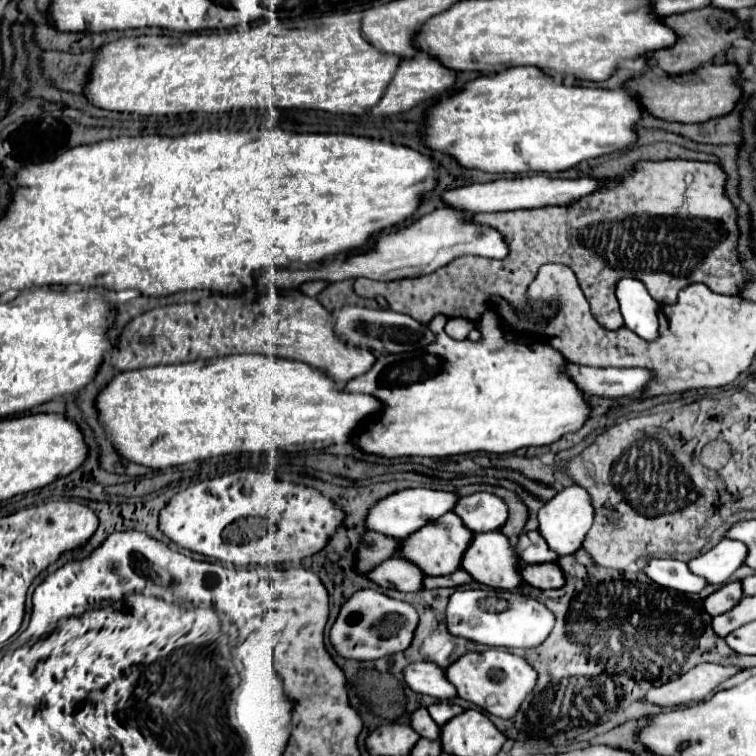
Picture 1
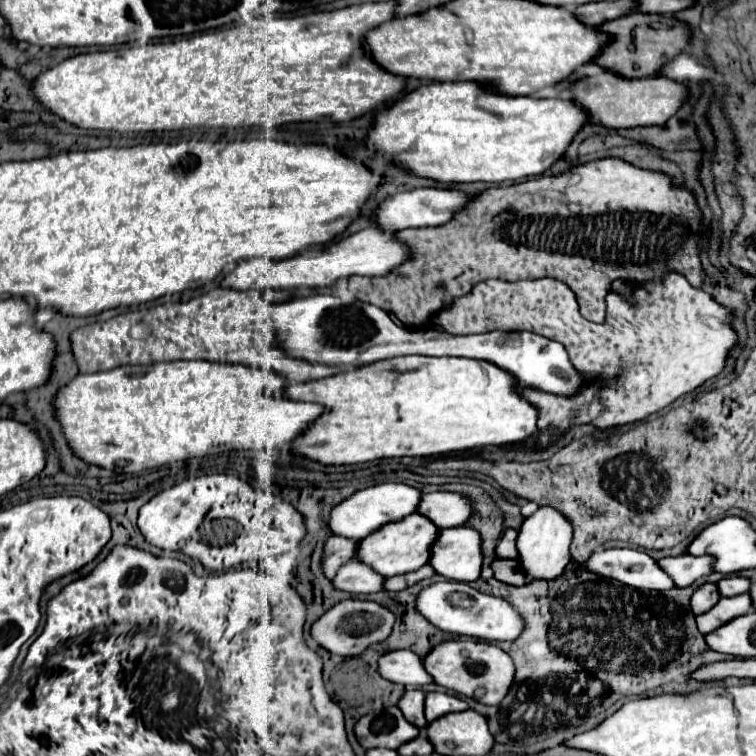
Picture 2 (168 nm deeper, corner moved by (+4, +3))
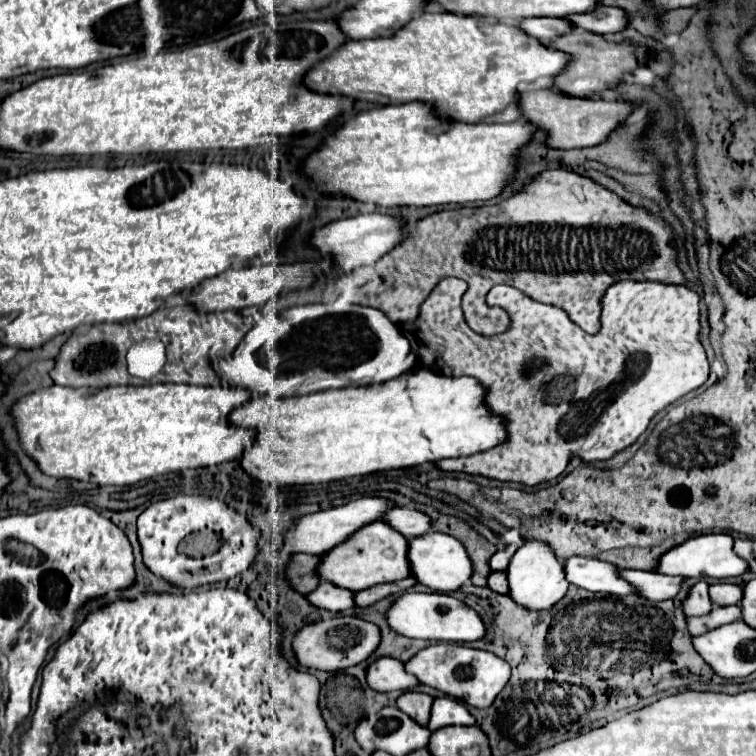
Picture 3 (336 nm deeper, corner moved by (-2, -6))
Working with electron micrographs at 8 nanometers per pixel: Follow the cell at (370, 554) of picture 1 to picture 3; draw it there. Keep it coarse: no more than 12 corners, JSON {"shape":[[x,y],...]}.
{"shape":[[290,555],[282,575],[296,593],[308,595],[320,583],[320,557]]}

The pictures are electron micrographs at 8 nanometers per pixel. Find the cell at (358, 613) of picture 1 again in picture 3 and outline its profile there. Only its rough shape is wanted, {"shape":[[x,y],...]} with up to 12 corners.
{"shape":[[334,617],[302,627],[300,665],[340,671],[380,645],[376,625]]}

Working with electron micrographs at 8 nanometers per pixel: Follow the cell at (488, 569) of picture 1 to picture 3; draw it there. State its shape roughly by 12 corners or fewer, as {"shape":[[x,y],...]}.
{"shape":[[430,531],[408,541],[418,583],[456,591],[472,575],[462,543]]}

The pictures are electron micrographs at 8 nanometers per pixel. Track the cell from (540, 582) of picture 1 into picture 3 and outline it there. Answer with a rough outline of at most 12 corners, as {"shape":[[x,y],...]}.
{"shape":[[502,571],[490,573],[488,587],[496,593],[508,593],[508,579]]}

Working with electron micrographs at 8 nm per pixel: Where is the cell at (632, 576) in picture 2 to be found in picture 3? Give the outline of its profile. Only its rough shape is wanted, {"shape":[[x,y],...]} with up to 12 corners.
{"shape":[[586,557],[564,563],[568,581],[592,593],[634,595],[610,563]]}

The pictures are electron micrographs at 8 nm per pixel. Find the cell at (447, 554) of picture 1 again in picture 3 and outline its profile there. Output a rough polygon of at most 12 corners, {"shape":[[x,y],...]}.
{"shape":[[374,521],[322,553],[318,577],[362,591],[410,577],[408,541]]}

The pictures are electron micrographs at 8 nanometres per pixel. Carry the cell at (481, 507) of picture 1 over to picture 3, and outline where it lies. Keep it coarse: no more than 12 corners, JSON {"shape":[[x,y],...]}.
{"shape":[[396,507],[384,523],[406,539],[430,531],[430,517]]}

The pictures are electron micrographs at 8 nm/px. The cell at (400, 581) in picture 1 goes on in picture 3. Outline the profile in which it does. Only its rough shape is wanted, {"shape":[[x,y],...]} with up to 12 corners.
{"shape":[[322,581],[308,603],[332,613],[352,609],[354,593]]}

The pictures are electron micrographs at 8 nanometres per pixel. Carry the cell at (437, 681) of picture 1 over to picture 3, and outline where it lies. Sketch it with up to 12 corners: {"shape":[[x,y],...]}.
{"shape":[[380,657],[366,667],[374,691],[410,691],[418,679],[404,663]]}

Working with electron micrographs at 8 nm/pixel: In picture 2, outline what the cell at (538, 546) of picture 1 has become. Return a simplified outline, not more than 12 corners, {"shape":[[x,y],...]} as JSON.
{"shape":[[506,530],[498,542],[500,558],[518,558],[516,530]]}

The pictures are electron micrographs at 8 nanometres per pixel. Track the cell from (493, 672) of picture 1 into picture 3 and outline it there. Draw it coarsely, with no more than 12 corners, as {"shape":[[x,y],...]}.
{"shape":[[438,643],[404,663],[422,685],[486,709],[510,679],[490,651]]}

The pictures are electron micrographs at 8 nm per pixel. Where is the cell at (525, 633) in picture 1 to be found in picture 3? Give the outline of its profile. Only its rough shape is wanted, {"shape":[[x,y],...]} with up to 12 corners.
{"shape":[[404,591],[386,613],[410,639],[470,643],[480,615],[442,593]]}

